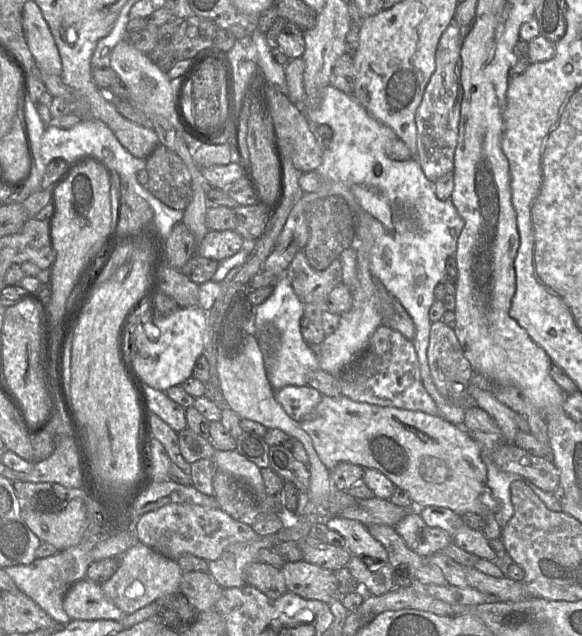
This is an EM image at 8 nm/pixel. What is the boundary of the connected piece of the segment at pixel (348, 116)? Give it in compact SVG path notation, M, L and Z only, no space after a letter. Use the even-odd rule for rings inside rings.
M328 85L320 94L320 103L316 107L306 107L300 104L309 123L325 124L334 132L333 138L323 151L323 161L316 172L320 175L322 185L312 193L304 193L302 198L291 210L285 226L280 233L277 244L295 241L304 250L309 230L306 222L306 208L316 200L329 196L343 197L352 208L356 216L355 243L365 246L369 251L370 270L372 276L378 279L389 294L395 297L412 318L415 326L415 337L412 340L419 366L422 383L436 403L442 418L454 424L456 428L466 433L481 446L481 458L487 469L487 485L493 496L499 501L500 509L495 514L501 529L514 514L511 501L510 487L515 481L521 481L551 511L561 512L559 494L545 492L536 487L526 478L518 474L508 473L499 469L492 460L492 452L503 441L499 436L481 431L471 431L464 426L465 409L453 405L437 390L428 365L427 350L431 322L429 309L434 298L435 287L446 277L446 261L455 257L458 239L464 228L464 220L458 214L451 198L441 201L435 193L435 183L425 176L416 158L408 161L392 161L385 153L387 143L399 139L388 126L372 117L366 109L352 96ZM362 185L374 189L385 197L391 208L392 229L386 229L383 224L361 209L357 203L352 187ZM422 266L425 270L426 281L416 284L414 269Z

